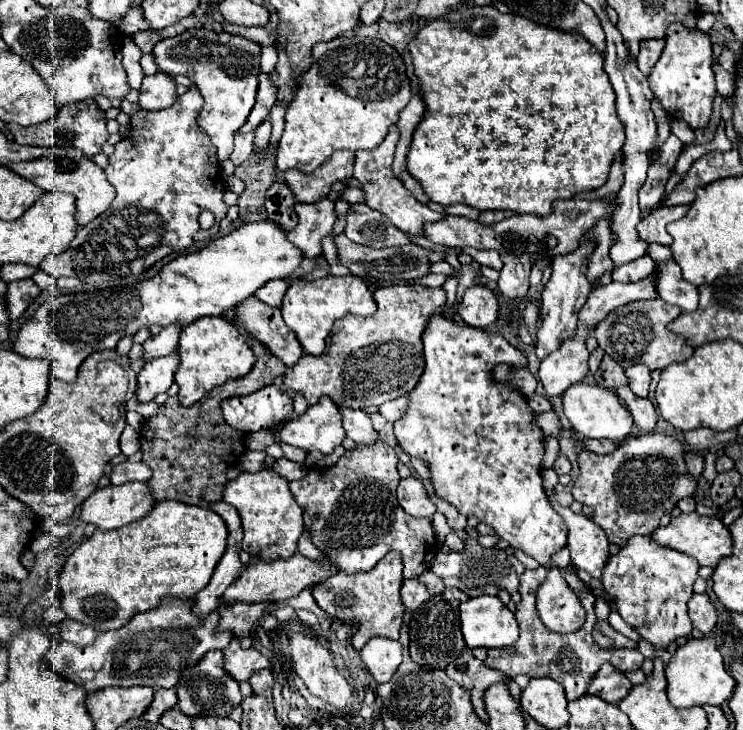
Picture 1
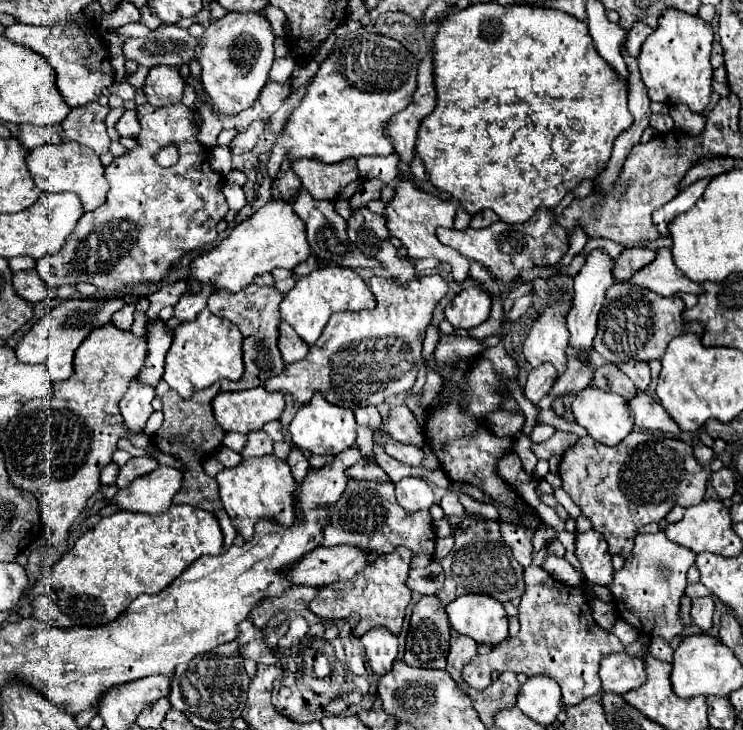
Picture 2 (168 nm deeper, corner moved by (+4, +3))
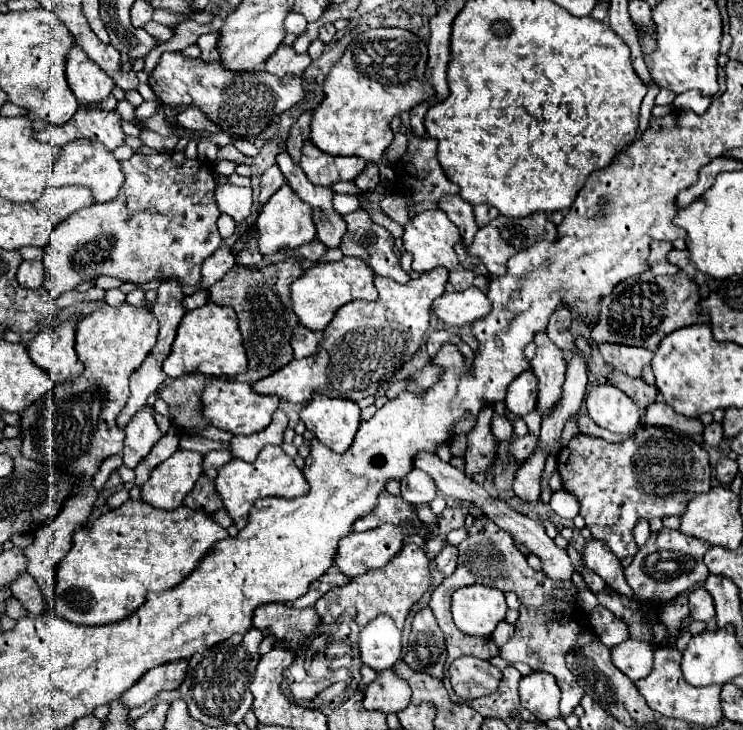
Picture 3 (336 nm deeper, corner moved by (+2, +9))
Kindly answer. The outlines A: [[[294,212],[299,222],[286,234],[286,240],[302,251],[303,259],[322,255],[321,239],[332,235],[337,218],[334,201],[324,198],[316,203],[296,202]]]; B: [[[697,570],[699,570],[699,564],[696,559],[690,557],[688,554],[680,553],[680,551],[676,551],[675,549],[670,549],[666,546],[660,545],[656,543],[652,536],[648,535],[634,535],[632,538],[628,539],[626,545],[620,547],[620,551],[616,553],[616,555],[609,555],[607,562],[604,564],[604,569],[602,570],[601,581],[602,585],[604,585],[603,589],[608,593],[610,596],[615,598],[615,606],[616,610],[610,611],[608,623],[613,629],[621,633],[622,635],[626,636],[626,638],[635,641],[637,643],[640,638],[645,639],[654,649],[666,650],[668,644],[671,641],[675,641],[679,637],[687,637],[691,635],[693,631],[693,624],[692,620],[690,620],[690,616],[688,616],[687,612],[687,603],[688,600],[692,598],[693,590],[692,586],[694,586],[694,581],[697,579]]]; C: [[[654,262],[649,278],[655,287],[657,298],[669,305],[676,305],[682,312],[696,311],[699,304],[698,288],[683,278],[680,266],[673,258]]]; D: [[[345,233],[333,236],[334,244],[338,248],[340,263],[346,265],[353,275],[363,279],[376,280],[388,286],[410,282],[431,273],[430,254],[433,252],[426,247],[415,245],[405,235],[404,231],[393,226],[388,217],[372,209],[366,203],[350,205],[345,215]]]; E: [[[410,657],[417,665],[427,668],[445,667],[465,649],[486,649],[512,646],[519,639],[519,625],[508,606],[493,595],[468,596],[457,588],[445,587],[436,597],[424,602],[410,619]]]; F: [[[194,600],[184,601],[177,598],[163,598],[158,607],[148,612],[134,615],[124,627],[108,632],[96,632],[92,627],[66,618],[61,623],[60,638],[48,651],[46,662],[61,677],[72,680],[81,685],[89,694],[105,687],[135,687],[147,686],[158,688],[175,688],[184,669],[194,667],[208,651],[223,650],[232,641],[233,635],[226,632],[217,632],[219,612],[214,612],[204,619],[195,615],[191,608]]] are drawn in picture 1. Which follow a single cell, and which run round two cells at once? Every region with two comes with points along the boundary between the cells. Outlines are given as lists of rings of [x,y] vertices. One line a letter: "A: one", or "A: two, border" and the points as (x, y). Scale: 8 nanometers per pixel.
A: one
B: two, border (617, 609), (621, 617), (641, 637)
C: one
D: two, border (345, 233), (353, 242), (374, 248), (402, 245), (410, 242)
E: two, border (470, 599), (465, 599), (458, 608), (459, 627), (467, 647)
F: two, border (97, 632), (93, 641), (86, 646), (77, 646), (60, 638)

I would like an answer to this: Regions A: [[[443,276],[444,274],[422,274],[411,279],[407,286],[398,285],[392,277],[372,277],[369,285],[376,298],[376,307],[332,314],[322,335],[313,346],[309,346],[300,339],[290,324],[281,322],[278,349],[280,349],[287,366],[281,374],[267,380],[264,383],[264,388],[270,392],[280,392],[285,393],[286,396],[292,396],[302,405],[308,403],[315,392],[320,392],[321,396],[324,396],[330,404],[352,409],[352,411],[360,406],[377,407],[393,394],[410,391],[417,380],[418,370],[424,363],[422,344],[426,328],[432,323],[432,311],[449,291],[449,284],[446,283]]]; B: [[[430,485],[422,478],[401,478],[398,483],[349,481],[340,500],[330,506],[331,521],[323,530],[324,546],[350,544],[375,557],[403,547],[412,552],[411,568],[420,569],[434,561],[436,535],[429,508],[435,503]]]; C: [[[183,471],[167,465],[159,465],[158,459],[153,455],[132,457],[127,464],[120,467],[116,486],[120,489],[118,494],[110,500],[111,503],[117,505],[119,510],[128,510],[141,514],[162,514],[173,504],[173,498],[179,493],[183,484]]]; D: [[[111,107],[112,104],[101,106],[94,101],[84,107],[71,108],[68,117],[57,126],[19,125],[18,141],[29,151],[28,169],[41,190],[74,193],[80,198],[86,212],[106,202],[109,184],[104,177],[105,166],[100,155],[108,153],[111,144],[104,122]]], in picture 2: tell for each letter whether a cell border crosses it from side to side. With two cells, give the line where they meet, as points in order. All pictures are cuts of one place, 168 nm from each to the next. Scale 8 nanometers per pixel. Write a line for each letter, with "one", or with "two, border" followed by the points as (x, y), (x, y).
A: two, border (310, 346), (304, 357), (287, 364)
B: two, border (395, 483), (395, 499), (405, 510), (409, 512), (419, 509), (428, 510)
C: two, border (158, 464), (152, 471), (140, 475), (126, 487), (120, 489)
D: two, border (29, 151), (45, 143), (57, 144), (76, 141), (87, 145), (99, 155)

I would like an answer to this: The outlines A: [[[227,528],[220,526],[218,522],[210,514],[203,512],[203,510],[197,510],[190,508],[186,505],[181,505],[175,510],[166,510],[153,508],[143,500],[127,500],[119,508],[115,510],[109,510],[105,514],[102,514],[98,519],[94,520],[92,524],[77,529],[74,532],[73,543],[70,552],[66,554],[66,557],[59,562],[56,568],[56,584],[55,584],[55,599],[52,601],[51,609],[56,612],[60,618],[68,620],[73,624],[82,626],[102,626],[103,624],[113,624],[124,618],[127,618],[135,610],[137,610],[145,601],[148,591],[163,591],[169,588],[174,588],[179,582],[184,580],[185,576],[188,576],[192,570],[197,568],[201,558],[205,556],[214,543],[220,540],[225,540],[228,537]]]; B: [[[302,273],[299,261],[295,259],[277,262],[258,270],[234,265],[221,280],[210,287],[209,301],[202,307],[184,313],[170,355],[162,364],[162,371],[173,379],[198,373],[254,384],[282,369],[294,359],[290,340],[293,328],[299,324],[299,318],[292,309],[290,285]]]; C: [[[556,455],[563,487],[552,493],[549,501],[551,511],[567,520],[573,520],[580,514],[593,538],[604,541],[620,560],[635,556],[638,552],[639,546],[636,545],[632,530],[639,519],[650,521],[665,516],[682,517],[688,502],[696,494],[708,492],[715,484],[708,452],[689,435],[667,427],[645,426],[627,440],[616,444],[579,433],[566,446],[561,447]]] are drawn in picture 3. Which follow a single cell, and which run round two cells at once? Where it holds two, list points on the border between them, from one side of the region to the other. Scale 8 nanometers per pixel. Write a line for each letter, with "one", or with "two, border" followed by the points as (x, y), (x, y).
A: one
B: two, border (209, 301), (228, 305), (233, 310), (242, 337), (246, 368), (230, 378)
C: two, border (562, 487), (577, 499), (579, 513)

